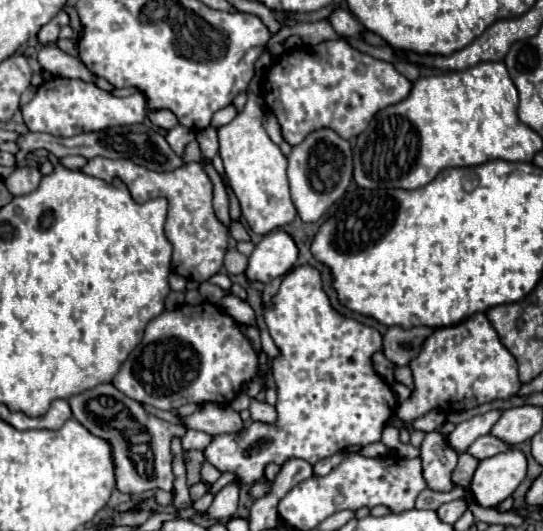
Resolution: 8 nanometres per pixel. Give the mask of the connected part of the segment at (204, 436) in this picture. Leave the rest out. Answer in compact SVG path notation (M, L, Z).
M190 429L190 431L186 431L186 435L184 435L184 439L182 439L182 447L184 447L186 451L190 451L190 449L204 451L204 449L208 447L210 439L214 439L214 437L210 437L208 433L202 433L202 431L194 431L194 429Z

